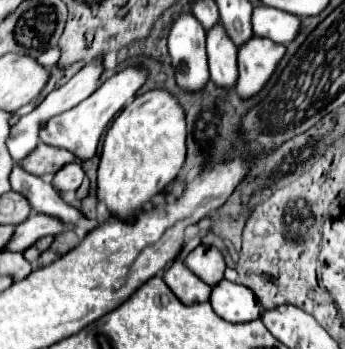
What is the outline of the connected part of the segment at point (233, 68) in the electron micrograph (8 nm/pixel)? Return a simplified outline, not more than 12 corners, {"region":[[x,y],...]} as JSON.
{"region":[[221,22],[207,30],[211,80],[237,82],[237,46]]}

